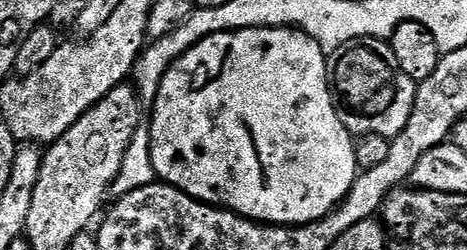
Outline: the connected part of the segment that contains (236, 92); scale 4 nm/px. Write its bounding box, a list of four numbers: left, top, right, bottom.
[150,26,360,226]

